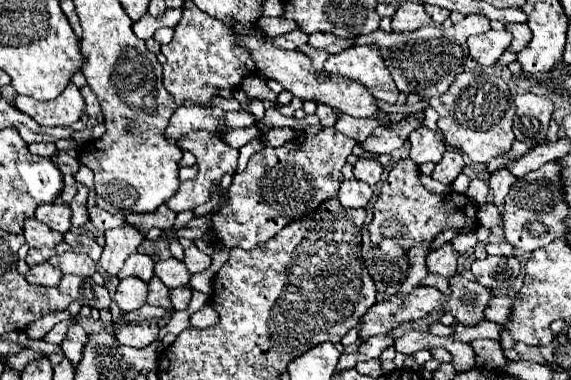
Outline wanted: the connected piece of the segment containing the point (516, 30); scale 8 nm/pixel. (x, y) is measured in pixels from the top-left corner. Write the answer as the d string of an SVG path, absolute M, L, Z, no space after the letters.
M522 23L522 25L506 25L506 31L512 33L512 43L510 43L510 51L518 53L526 47L526 43L530 43L530 31L528 31L528 25Z

